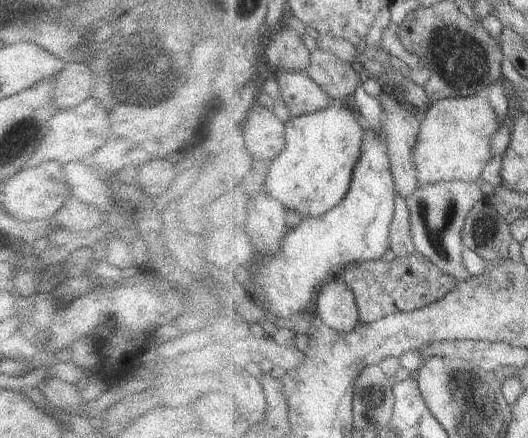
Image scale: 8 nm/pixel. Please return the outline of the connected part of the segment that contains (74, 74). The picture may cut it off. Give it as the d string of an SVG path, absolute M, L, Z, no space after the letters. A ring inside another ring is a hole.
M71 62L61 72L53 90L51 102L61 108L79 106L92 96L94 91L94 74L87 64Z

